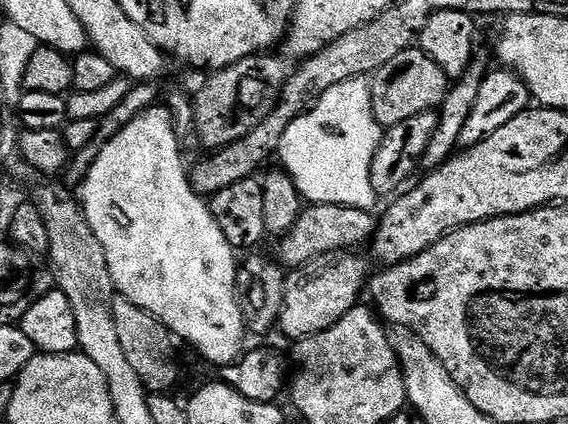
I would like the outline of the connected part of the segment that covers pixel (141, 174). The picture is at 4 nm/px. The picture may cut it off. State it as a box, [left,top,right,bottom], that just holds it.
[80,104,248,368]

